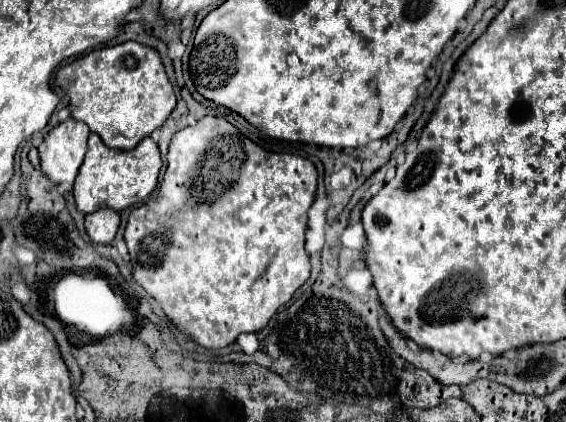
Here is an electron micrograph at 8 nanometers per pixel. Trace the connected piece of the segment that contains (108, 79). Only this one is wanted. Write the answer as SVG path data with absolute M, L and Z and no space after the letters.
M125 41L113 47L93 49L85 53L73 63L63 65L55 75L55 83L59 89L63 89L69 95L71 117L75 121L83 121L111 149L133 149L143 137L151 135L155 129L159 129L165 123L165 119L175 109L175 101L177 101L173 87L165 75L159 53L135 41Z

